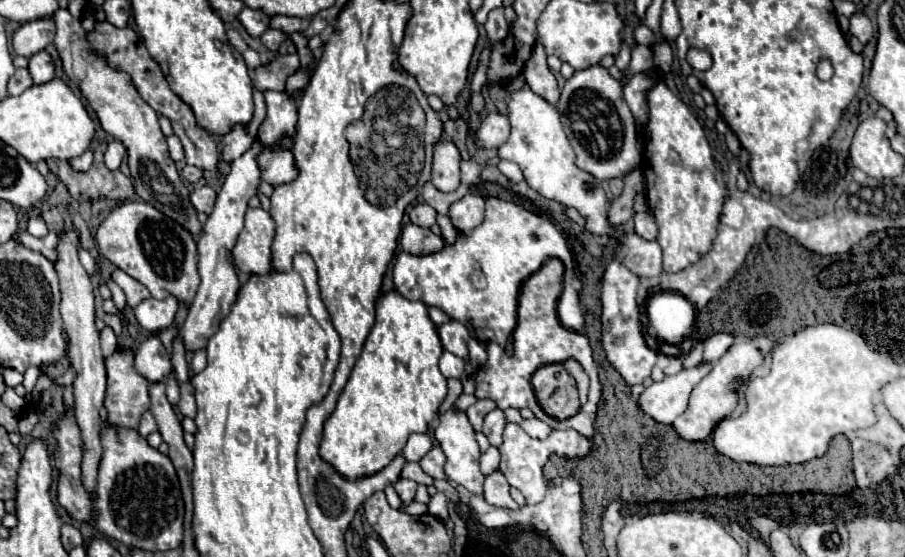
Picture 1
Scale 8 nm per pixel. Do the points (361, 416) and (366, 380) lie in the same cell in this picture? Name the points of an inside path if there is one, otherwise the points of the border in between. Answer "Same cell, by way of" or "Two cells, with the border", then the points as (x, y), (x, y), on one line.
Same cell, by way of (359, 416)

